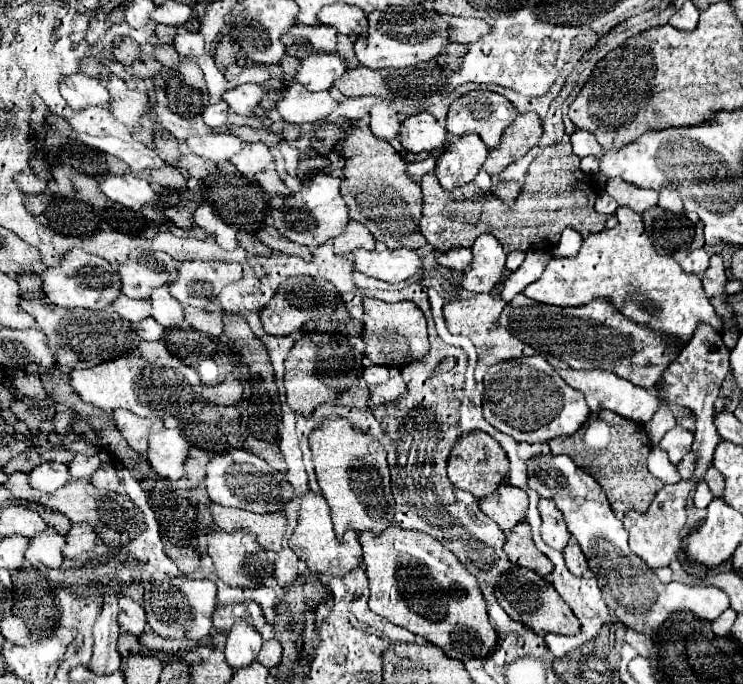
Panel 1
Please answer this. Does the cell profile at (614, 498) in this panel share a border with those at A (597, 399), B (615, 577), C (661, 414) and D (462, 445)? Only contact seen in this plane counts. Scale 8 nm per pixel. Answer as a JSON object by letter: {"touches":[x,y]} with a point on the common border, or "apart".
{"A":{"touches":[620,416]},"B":{"touches":[590,476]},"C":{"touches":[648,435]},"D":"apart"}

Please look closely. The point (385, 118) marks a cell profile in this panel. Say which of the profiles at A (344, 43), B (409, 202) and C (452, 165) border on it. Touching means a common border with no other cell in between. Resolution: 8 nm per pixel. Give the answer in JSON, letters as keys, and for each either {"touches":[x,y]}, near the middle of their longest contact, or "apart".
{"A":"apart","B":{"touches":[374,134]},"C":"apart"}

